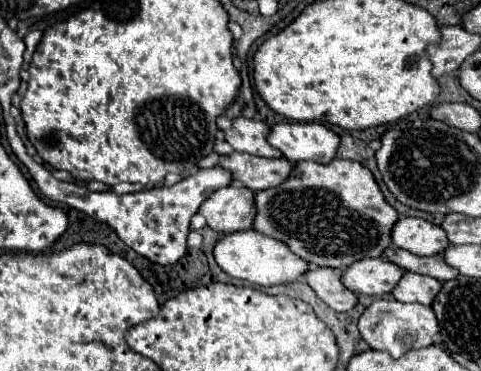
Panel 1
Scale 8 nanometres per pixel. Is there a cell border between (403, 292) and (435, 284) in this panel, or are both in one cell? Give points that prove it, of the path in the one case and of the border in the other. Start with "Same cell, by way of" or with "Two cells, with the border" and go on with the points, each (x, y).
Same cell, by way of (431, 283)

